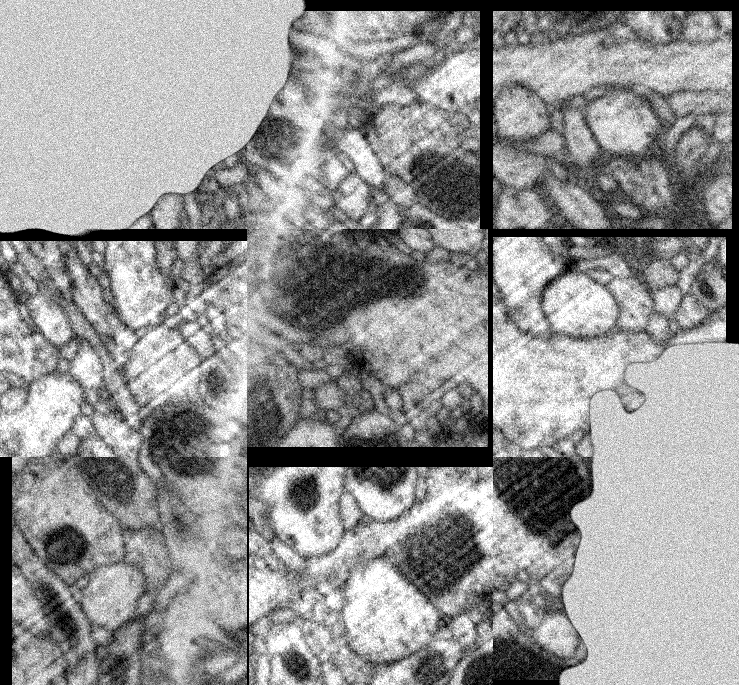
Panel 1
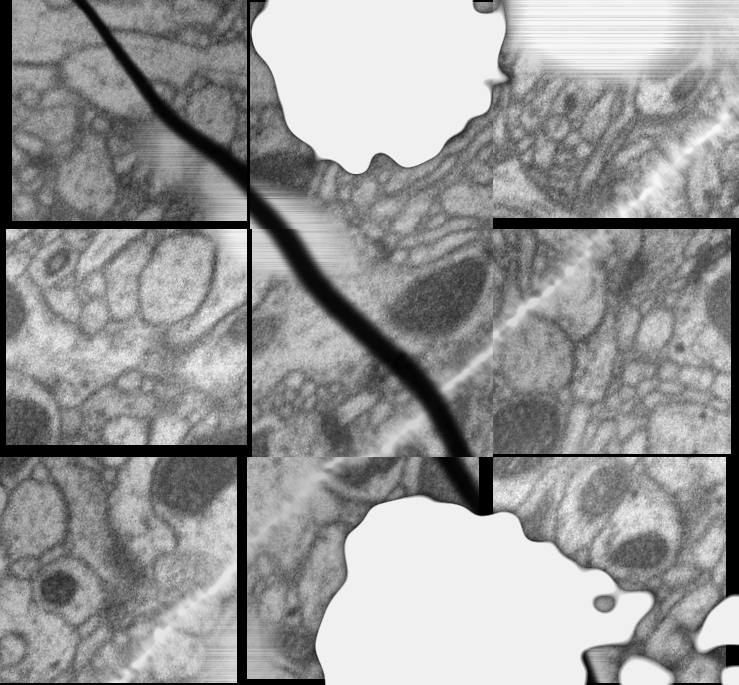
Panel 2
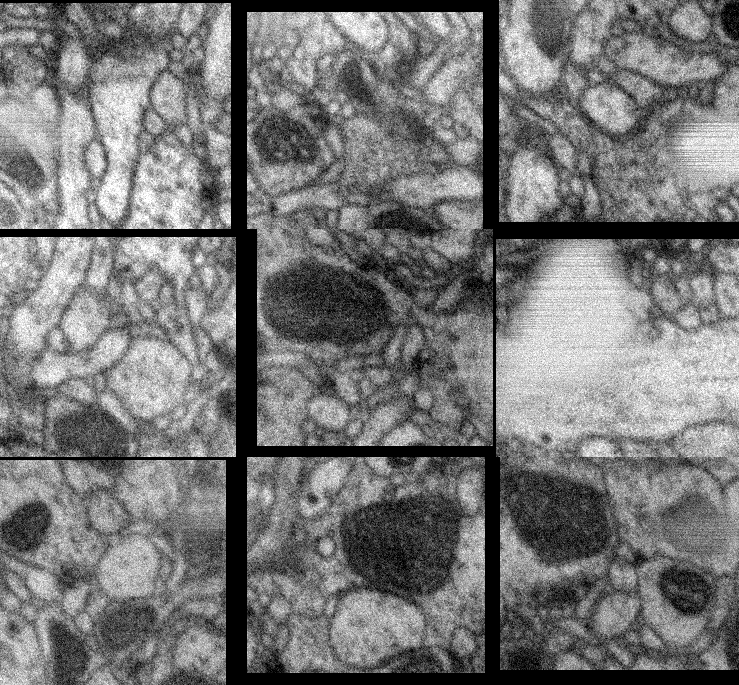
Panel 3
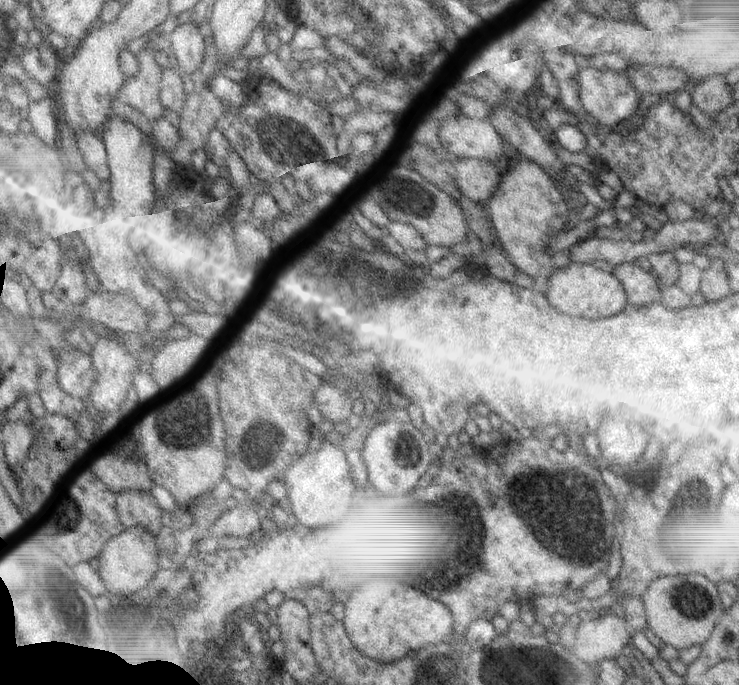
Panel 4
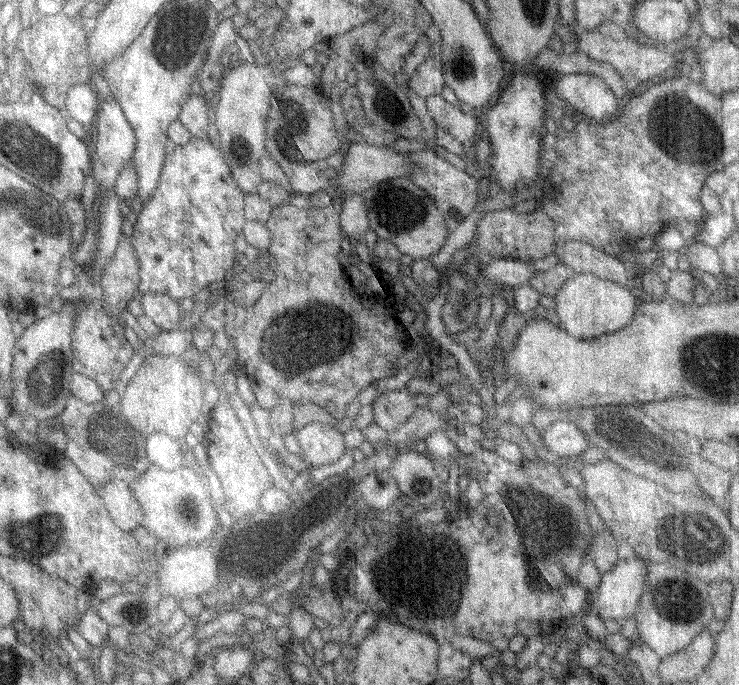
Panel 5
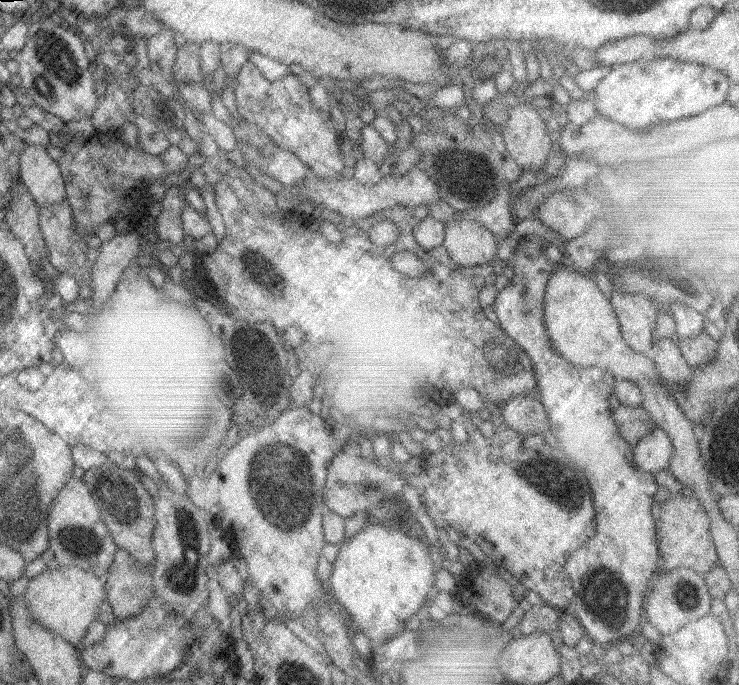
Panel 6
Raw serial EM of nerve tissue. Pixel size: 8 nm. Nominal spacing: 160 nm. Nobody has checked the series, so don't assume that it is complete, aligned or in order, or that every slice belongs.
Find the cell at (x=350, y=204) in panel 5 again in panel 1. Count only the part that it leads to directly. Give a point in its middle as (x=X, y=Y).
(x=353, y=197)

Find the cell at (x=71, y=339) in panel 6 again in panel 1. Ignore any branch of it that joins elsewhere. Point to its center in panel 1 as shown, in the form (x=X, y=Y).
(x=51, y=322)

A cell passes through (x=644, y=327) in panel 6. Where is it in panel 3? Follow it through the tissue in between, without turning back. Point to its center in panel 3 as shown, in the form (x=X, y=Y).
(x=640, y=303)

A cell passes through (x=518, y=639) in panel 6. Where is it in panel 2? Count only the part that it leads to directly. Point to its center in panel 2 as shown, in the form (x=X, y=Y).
(x=178, y=657)

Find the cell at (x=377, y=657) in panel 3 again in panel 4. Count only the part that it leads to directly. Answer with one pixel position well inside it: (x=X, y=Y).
(x=384, y=620)

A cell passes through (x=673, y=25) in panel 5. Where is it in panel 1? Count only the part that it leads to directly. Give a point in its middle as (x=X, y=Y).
(x=700, y=26)

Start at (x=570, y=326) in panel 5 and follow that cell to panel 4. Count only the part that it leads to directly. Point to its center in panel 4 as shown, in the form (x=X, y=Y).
(x=582, y=291)

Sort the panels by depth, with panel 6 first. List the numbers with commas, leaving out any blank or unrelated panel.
6, 2, 1, 4, 3, 5

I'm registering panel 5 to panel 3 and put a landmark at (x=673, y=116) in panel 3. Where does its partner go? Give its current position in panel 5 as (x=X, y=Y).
(x=659, y=109)

